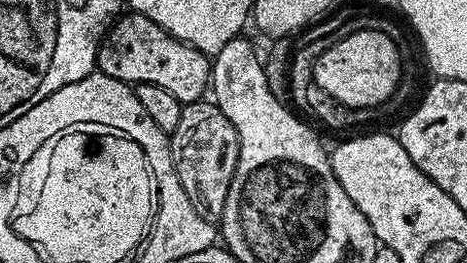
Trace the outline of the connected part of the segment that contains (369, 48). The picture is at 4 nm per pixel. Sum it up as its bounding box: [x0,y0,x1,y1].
[313,31,405,109]

